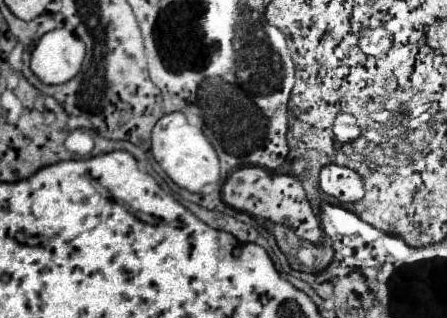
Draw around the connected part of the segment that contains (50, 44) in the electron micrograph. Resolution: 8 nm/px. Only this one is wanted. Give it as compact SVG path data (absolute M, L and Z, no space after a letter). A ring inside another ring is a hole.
M68 29L48 31L32 51L32 71L46 85L70 81L82 67L84 43Z

